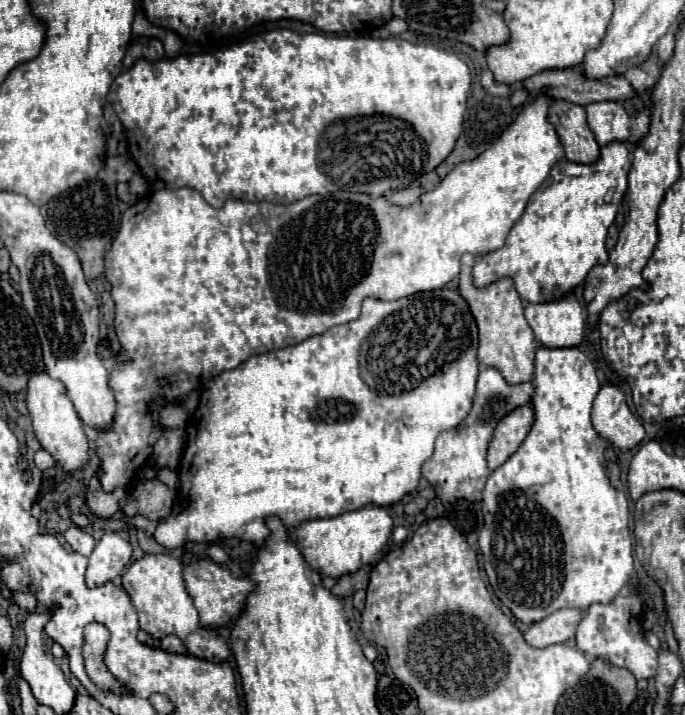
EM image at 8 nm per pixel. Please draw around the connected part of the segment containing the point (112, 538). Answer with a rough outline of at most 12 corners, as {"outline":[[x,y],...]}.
{"outline":[[105,534],[85,572],[89,588],[113,582],[131,562],[131,544]]}

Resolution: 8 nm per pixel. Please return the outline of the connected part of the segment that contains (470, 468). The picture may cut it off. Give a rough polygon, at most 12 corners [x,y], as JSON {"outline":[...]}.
{"outline":[[497,368],[469,416],[437,436],[421,474],[443,502],[479,502],[501,418],[533,398]]}

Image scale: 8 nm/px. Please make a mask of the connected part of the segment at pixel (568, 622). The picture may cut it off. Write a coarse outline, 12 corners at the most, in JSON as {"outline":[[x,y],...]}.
{"outline":[[557,610],[535,622],[525,640],[535,648],[575,636],[585,610]]}

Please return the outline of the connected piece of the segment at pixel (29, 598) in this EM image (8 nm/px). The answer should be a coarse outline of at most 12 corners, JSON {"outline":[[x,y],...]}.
{"outline":[[15,592],[19,608],[35,612],[37,600],[29,592]]}

